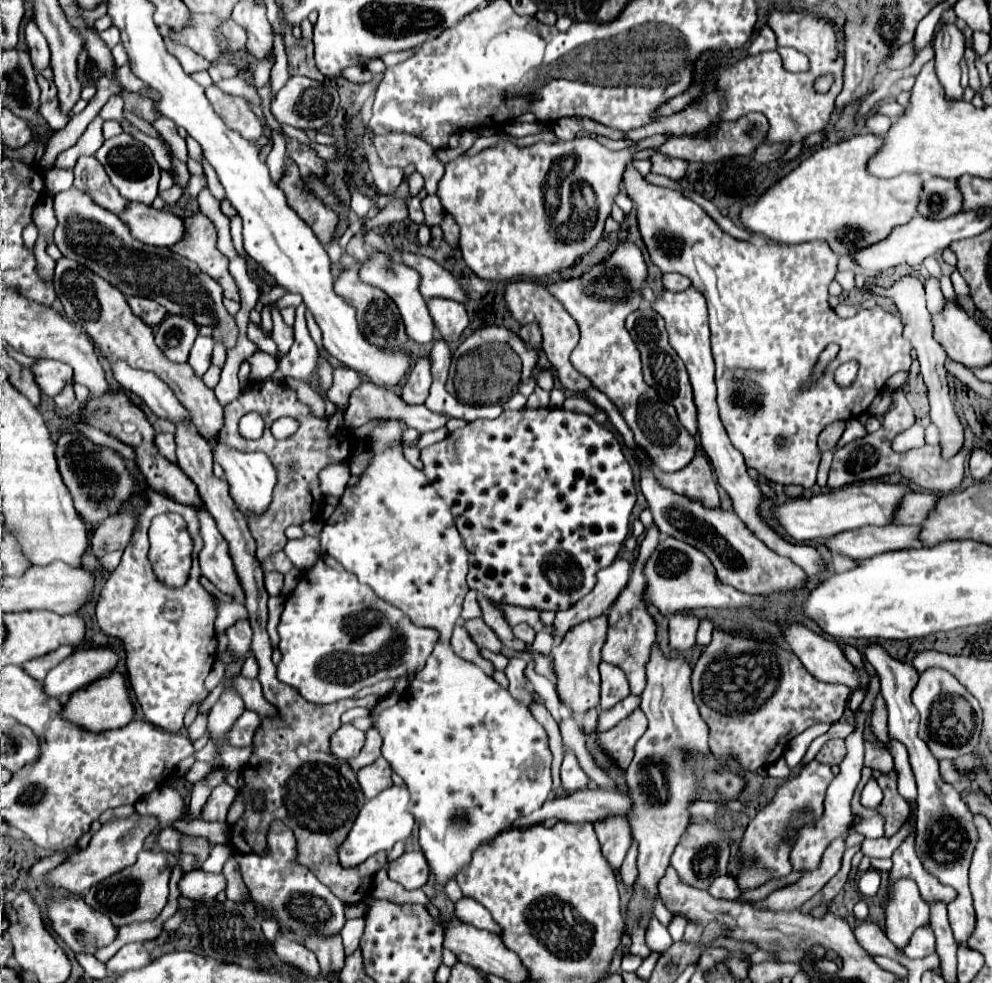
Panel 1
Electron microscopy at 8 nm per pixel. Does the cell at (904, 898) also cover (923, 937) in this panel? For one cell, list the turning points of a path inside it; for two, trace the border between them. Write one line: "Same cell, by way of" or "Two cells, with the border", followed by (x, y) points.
Two cells, with the border (902, 950), (904, 948), (908, 948), (913, 933), (919, 927), (922, 927), (923, 925), (926, 925), (930, 922)

